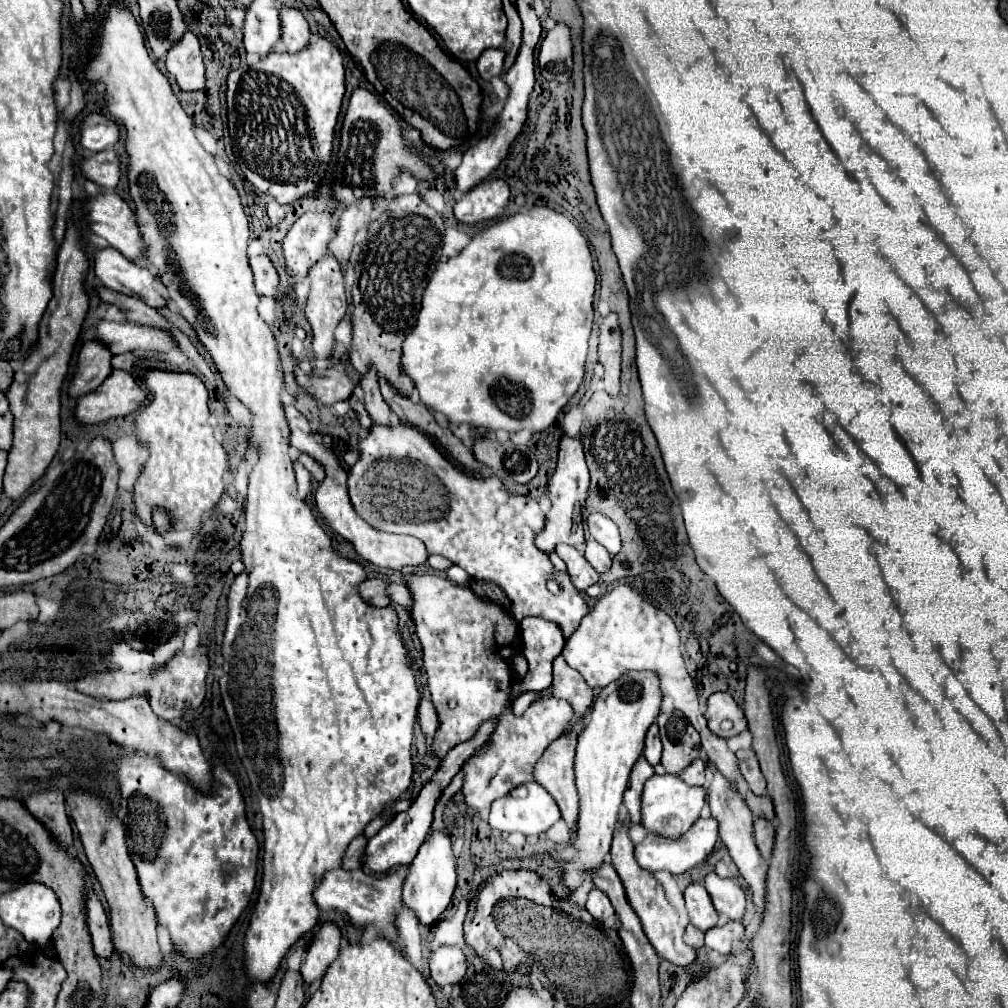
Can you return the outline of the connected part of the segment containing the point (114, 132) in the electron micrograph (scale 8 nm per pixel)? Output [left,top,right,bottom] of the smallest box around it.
[80,113,118,151]

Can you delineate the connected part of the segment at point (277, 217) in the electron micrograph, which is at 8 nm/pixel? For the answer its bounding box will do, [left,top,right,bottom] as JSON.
[268,201,284,225]

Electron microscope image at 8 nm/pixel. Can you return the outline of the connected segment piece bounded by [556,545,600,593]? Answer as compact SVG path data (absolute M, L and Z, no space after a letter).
M556 545L556 555L566 563L568 567L568 575L572 579L572 585L582 593L586 591L592 583L596 583L600 579L600 575L594 571L594 567L586 561L586 557L582 553L576 551L576 547L572 545Z

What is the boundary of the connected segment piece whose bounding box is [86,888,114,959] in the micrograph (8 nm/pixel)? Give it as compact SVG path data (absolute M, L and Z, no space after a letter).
M90 888L87 893L88 907L88 927L92 933L92 945L94 945L94 953L98 957L110 959L114 953L114 945L112 945L112 933L110 933L110 923L106 917L106 911L102 907L102 903L98 901L98 897L94 895L94 891Z

